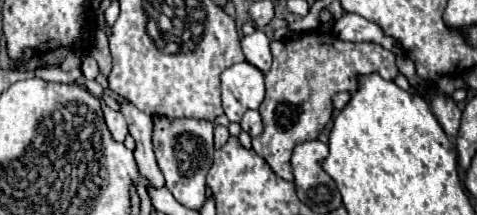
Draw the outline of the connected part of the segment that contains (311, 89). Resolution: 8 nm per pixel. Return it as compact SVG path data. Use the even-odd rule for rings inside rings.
M306 32L300 38L274 40L272 68L266 74L266 98L260 106L264 132L252 138L252 148L284 180L292 180L290 156L294 146L316 140L320 130L332 118L332 96L344 90L356 90L358 74L378 72L386 80L398 74L394 54L374 42L344 42L332 32Z

